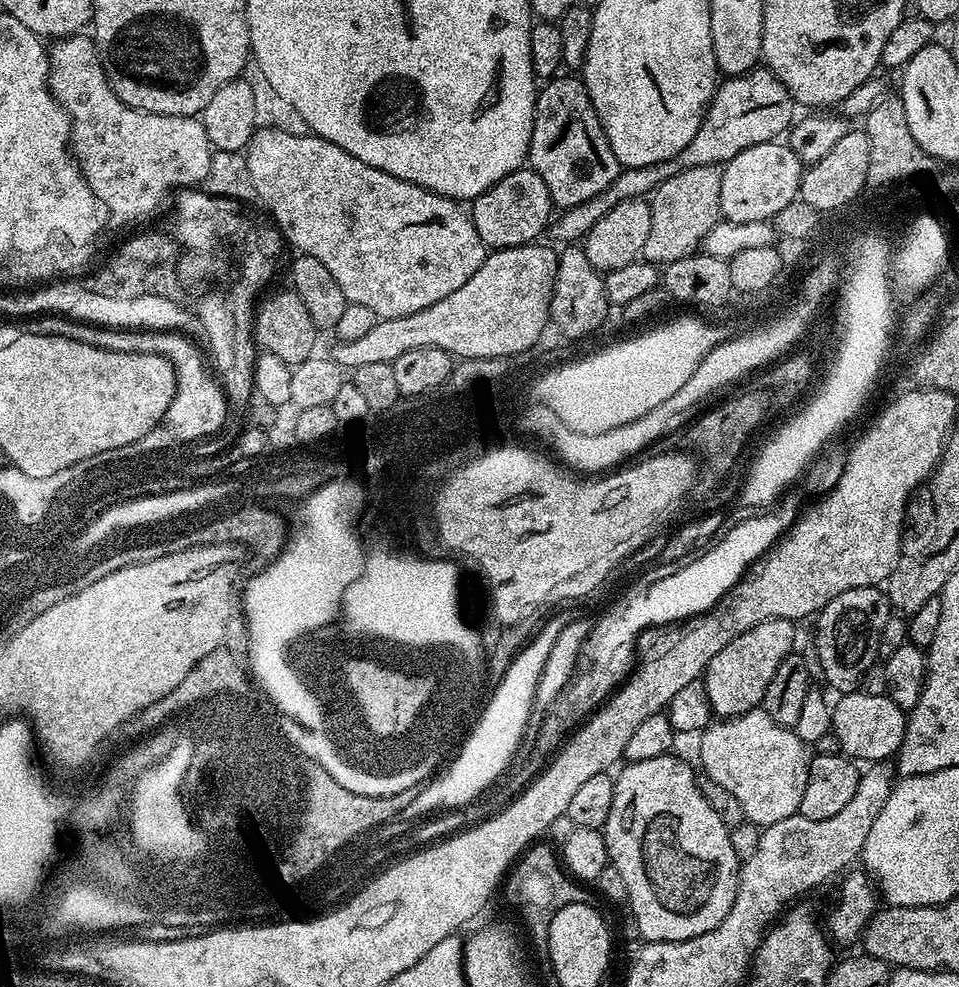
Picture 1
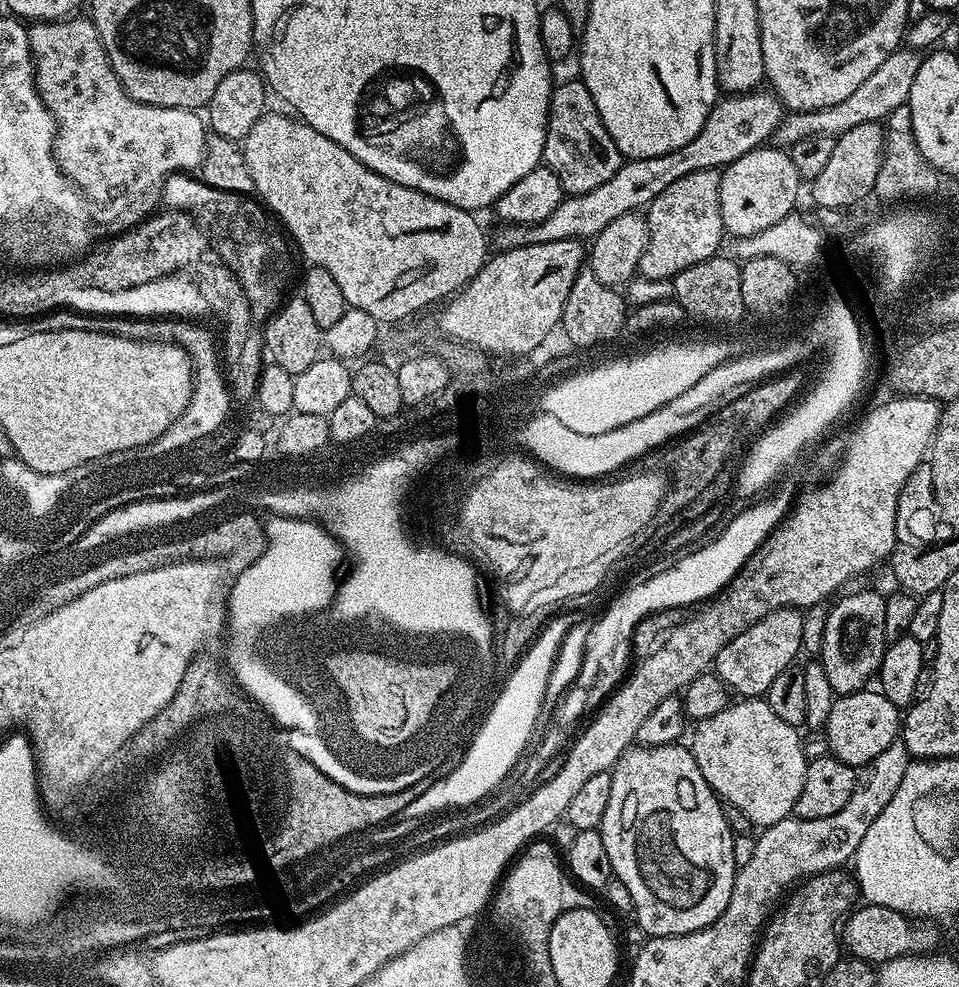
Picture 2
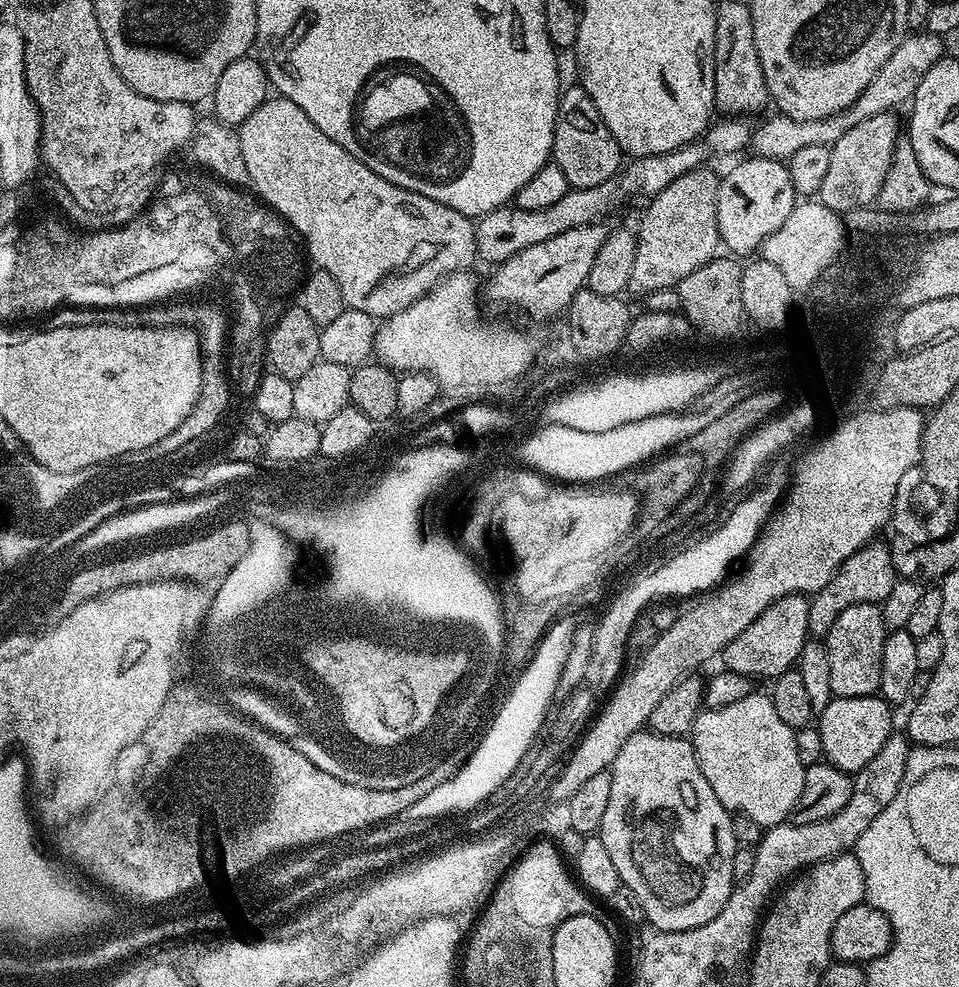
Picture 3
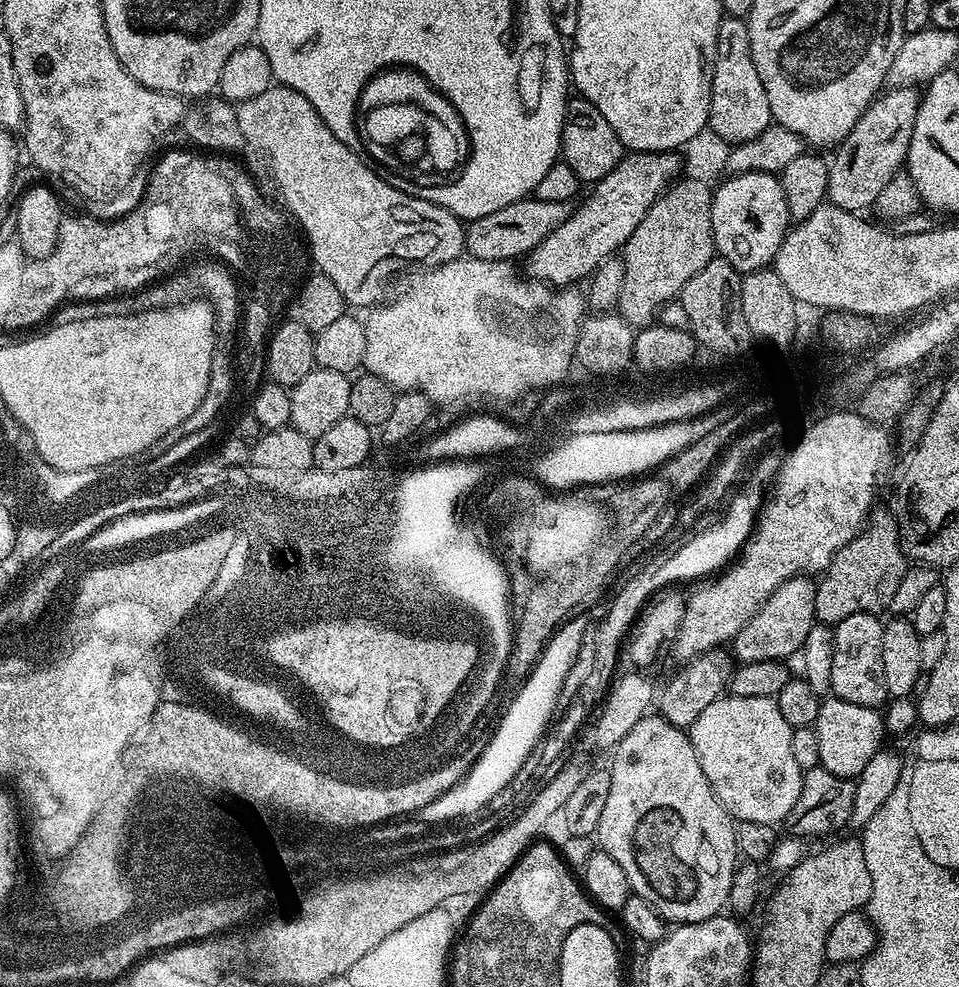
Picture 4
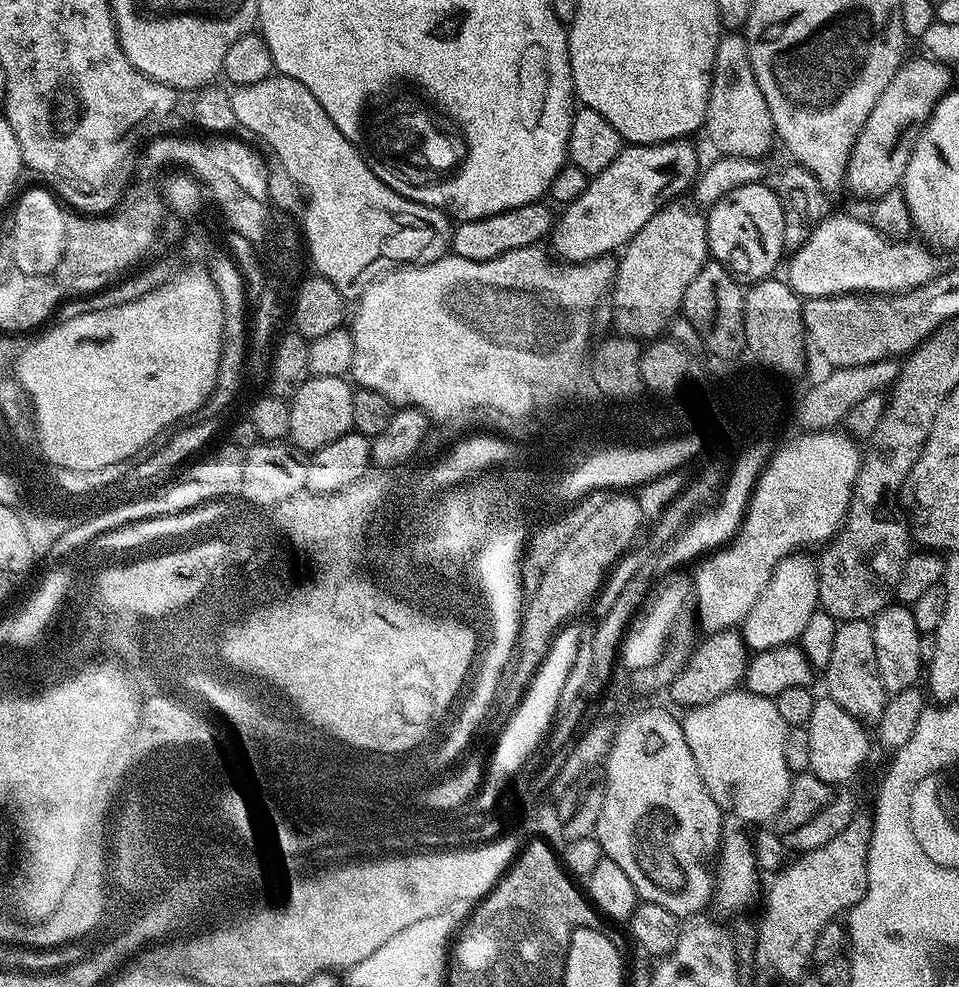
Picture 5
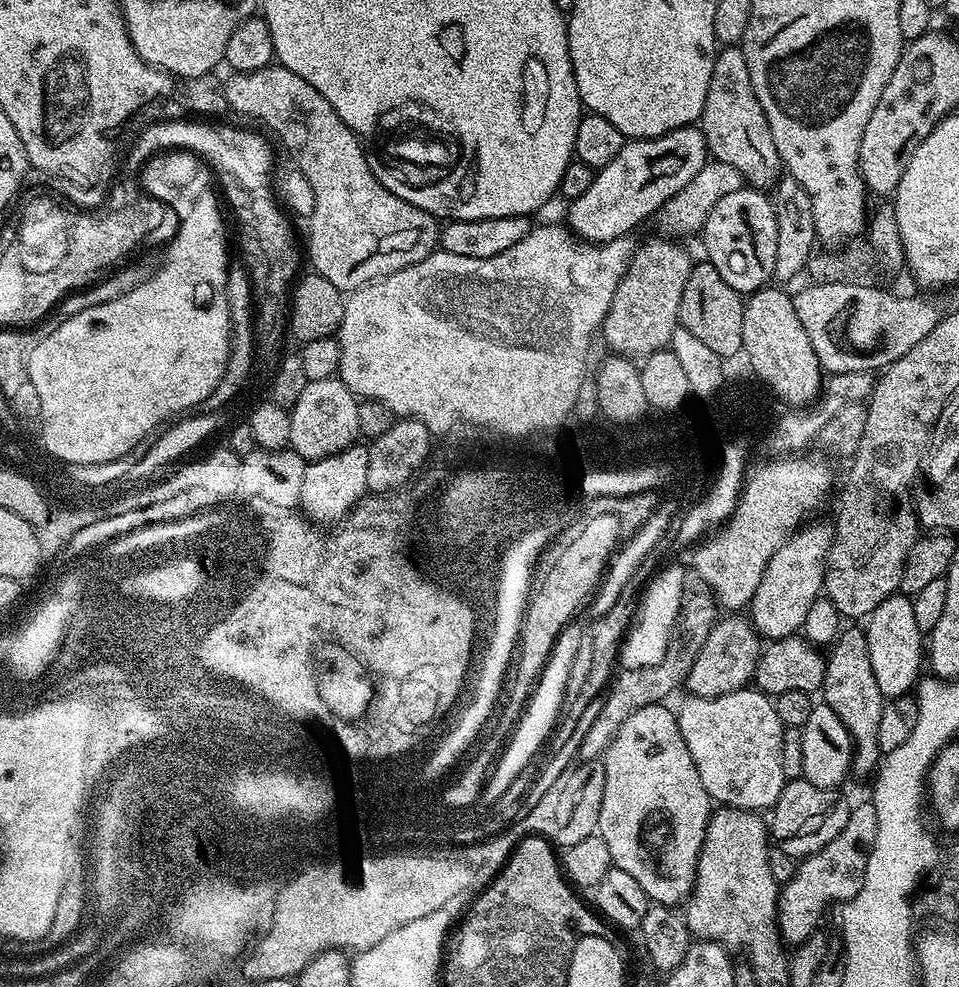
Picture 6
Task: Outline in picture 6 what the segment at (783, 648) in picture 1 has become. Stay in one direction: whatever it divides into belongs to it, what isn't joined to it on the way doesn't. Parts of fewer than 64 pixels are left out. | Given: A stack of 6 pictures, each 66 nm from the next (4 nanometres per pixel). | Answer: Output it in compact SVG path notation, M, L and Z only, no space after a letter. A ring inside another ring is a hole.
M809 522L788 540L770 558L762 582L750 605L750 619L756 635L765 641L781 640L797 635L806 622L806 613L814 602L821 599L824 587L824 565L832 545L833 525Z

